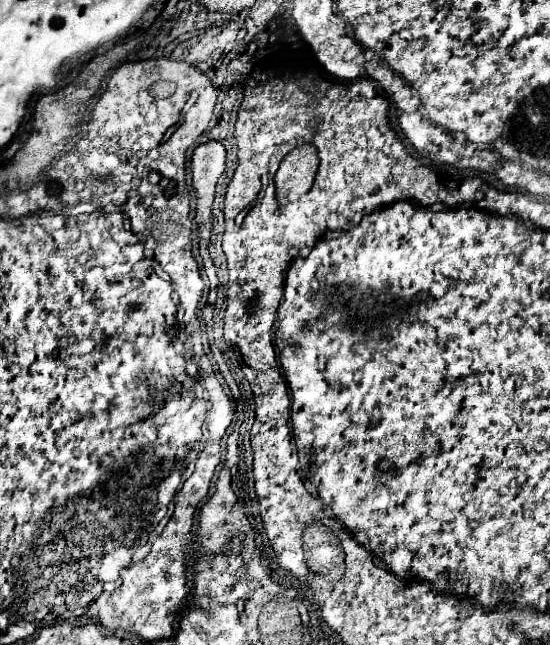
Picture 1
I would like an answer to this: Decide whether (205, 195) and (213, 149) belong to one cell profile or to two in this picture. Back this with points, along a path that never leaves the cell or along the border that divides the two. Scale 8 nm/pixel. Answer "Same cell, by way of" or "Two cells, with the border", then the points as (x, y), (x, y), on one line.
Same cell, by way of (214, 172)

